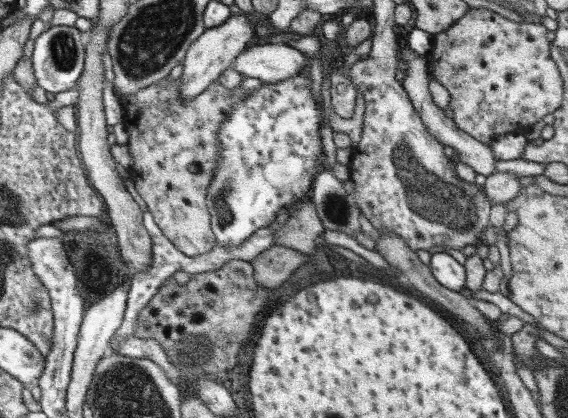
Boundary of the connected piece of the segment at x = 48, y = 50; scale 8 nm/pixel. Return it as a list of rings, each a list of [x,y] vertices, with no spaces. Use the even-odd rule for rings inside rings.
[[[51,26],[34,41],[32,55],[32,67],[38,85],[56,94],[77,85],[85,67],[86,46],[81,41],[81,32],[75,26]]]

